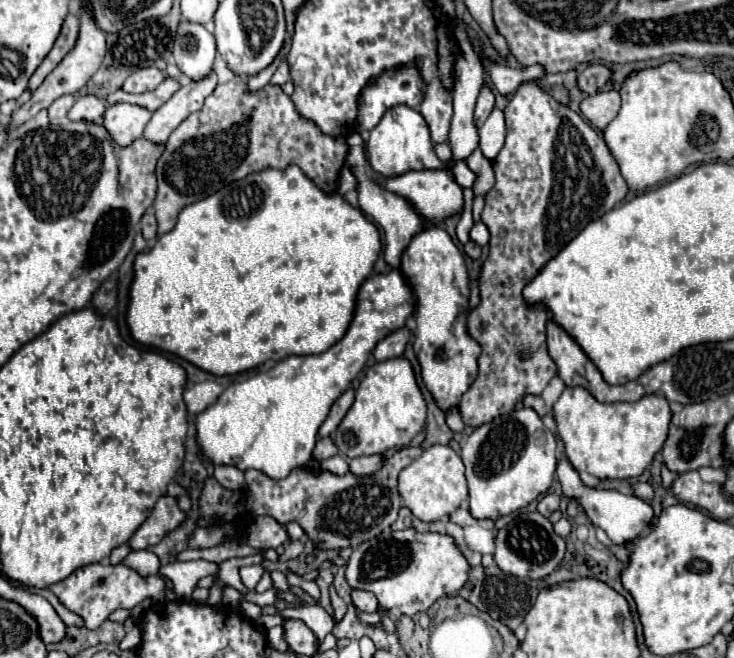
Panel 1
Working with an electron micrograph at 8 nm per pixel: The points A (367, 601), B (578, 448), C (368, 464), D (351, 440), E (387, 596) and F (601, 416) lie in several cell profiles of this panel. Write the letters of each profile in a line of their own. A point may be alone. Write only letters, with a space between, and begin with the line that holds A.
A
B F
C
D
E

